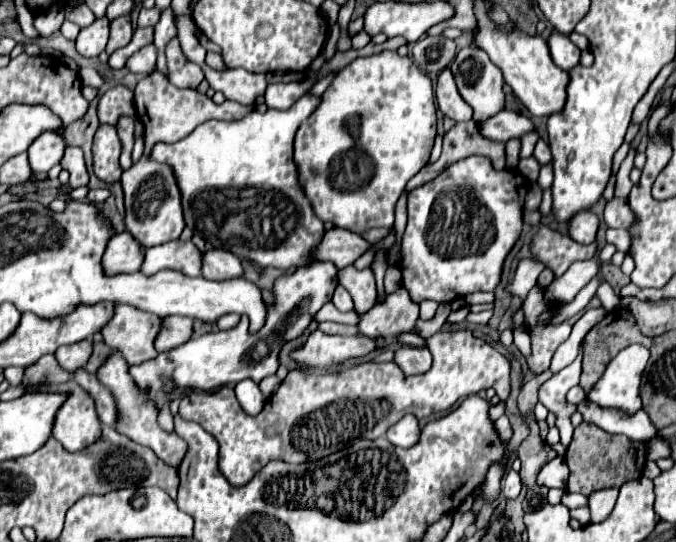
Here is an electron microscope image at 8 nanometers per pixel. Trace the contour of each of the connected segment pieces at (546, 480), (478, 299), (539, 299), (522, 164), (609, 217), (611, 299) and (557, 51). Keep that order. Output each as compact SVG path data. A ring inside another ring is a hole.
M557 456L543 465L543 469L537 475L537 483L545 487L557 487L565 491L567 479L569 477L569 468L563 457Z
M474 292L464 298L469 305L492 303L494 299L495 295L493 292Z
M537 285L529 291L529 295L527 295L525 303L523 303L523 311L525 311L525 325L527 327L533 327L535 325L535 319L543 311L547 311L547 303L543 299L543 291Z
M531 155L531 157L527 157L527 159L521 159L519 161L519 173L523 175L523 177L527 177L529 181L535 181L537 177L539 177L539 163L537 163L537 159Z
M611 199L605 207L605 223L609 227L623 227L623 229L629 229L629 223L633 221L631 213L629 213L629 205L625 199Z
M601 285L601 289L597 291L597 297L599 297L601 305L605 307L605 311L611 311L611 309L619 307L619 301L621 301L621 299L615 297L615 291L609 285Z
M551 33L547 39L549 49L553 49L553 61L557 67L561 67L563 71L569 71L571 67L575 67L579 63L579 49L571 43L571 39L567 35L561 33Z

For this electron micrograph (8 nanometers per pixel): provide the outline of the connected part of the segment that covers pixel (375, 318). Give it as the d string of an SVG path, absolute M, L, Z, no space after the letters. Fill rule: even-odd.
M397 289L387 297L379 307L373 307L361 315L358 329L369 337L383 336L390 338L400 332L412 332L415 321L419 319L419 305L413 303L405 289Z

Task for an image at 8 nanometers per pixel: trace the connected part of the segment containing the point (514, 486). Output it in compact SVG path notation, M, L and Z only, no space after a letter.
M513 469L507 471L507 475L505 475L503 483L501 483L501 491L503 491L503 495L507 499L515 499L519 495L519 491L521 491L521 477L519 477L517 471L513 471Z

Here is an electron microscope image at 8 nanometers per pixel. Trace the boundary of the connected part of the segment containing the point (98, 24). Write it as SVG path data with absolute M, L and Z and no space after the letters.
M107 17L95 19L91 25L79 31L77 51L83 57L97 57L101 51L105 51L107 39L109 39L109 19Z

